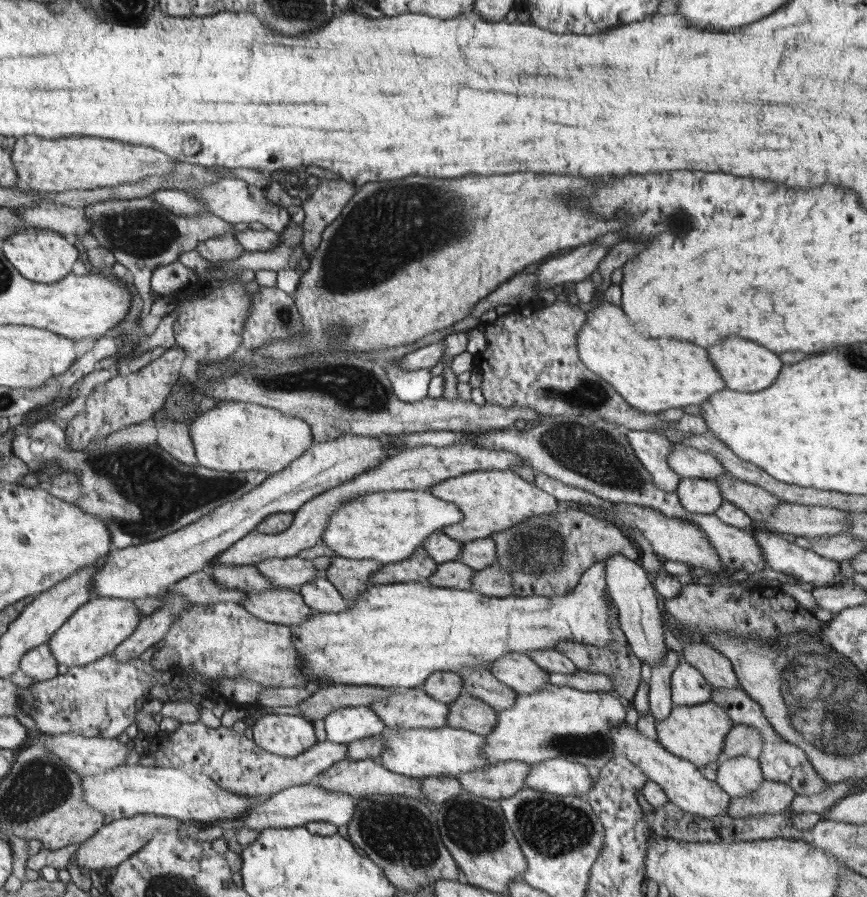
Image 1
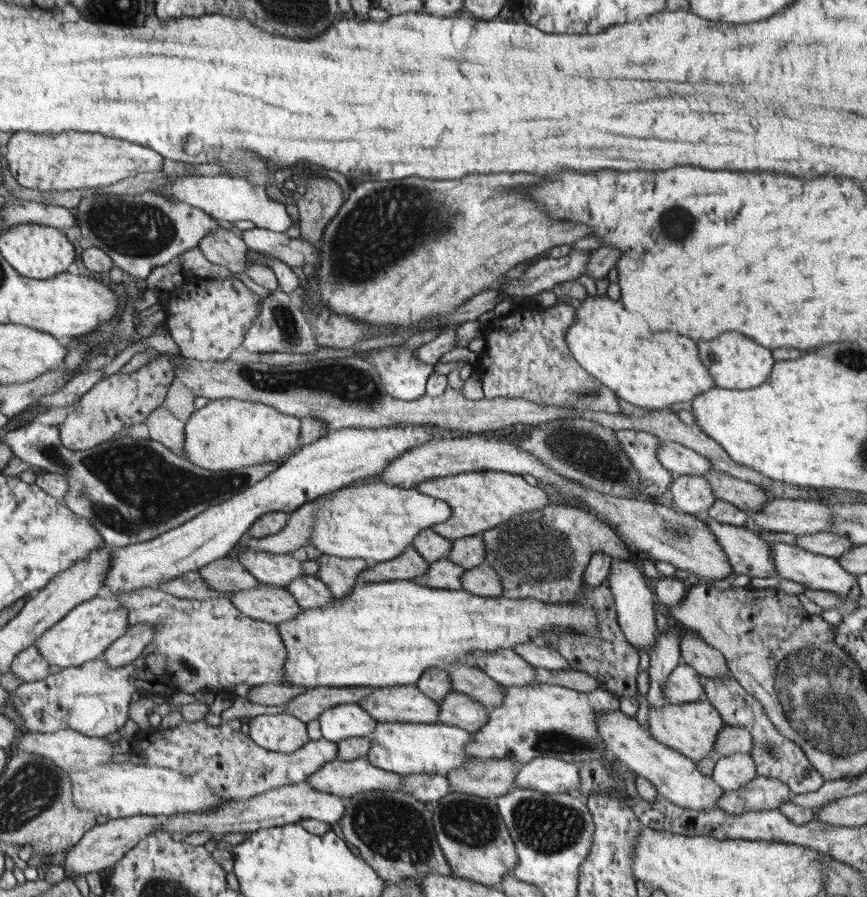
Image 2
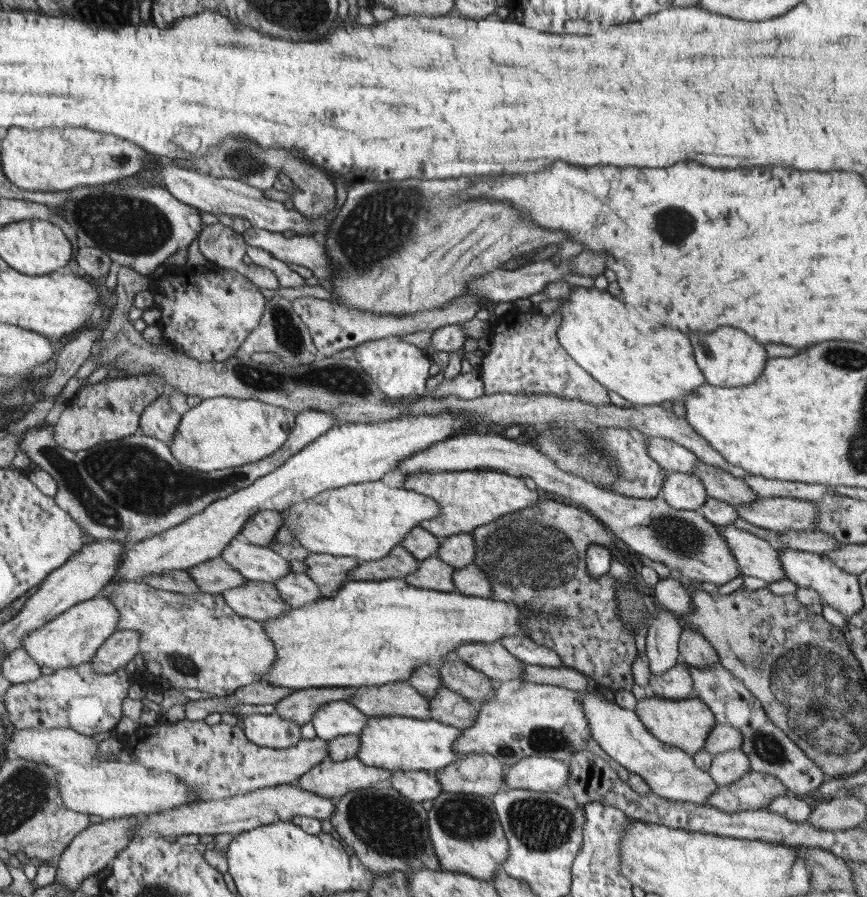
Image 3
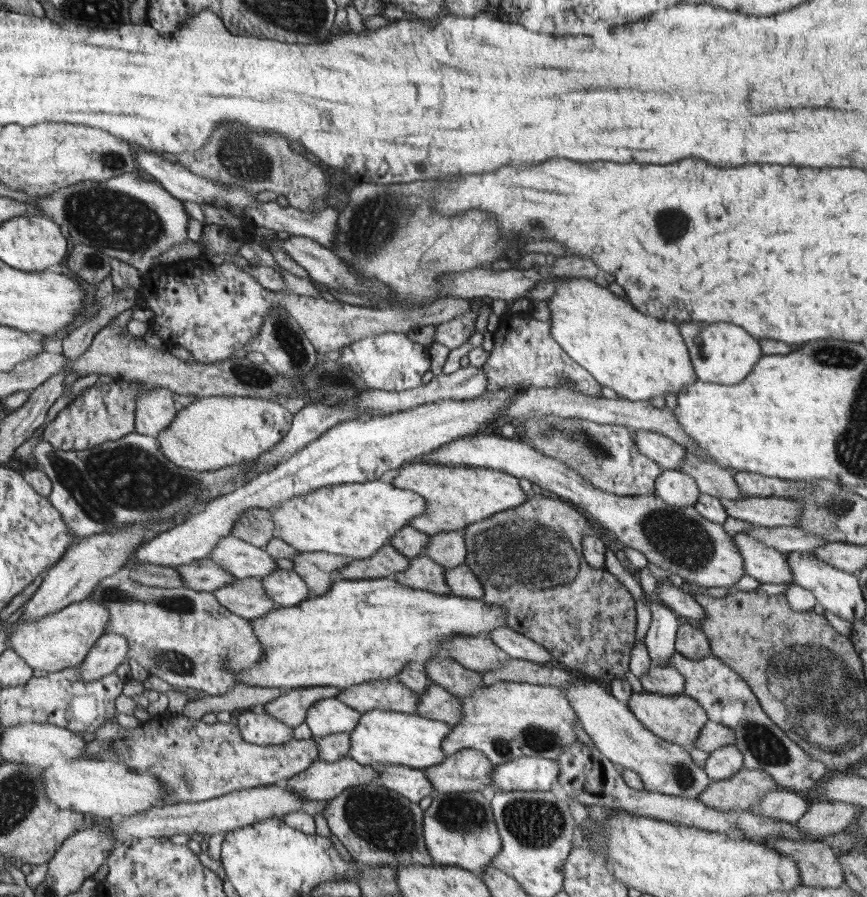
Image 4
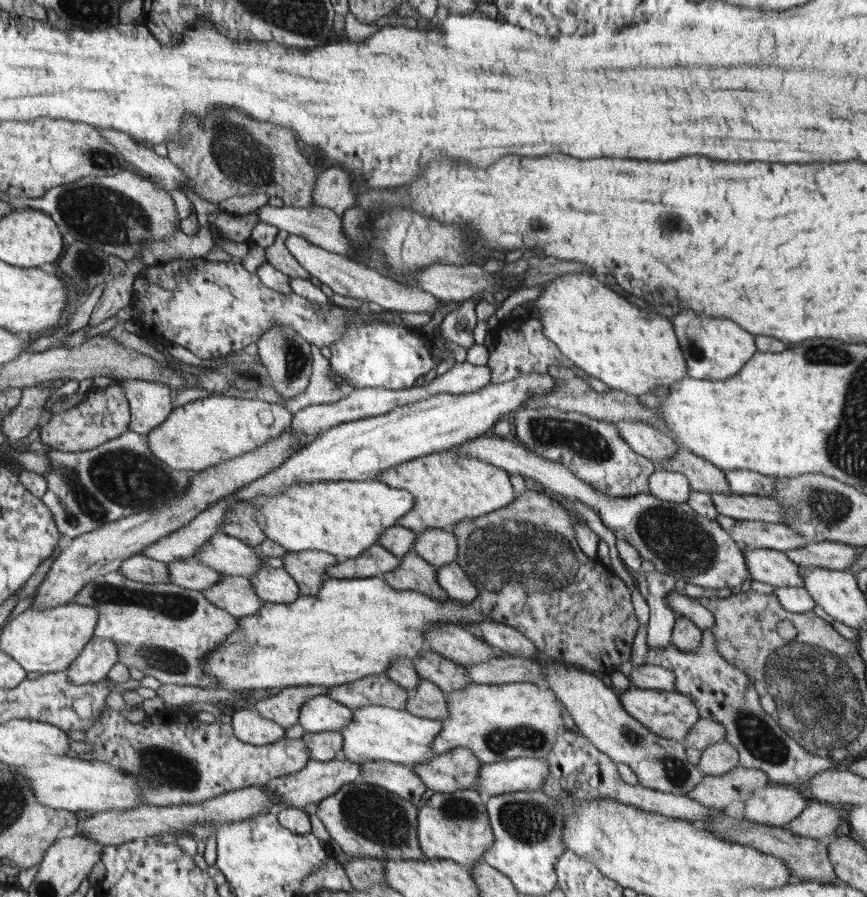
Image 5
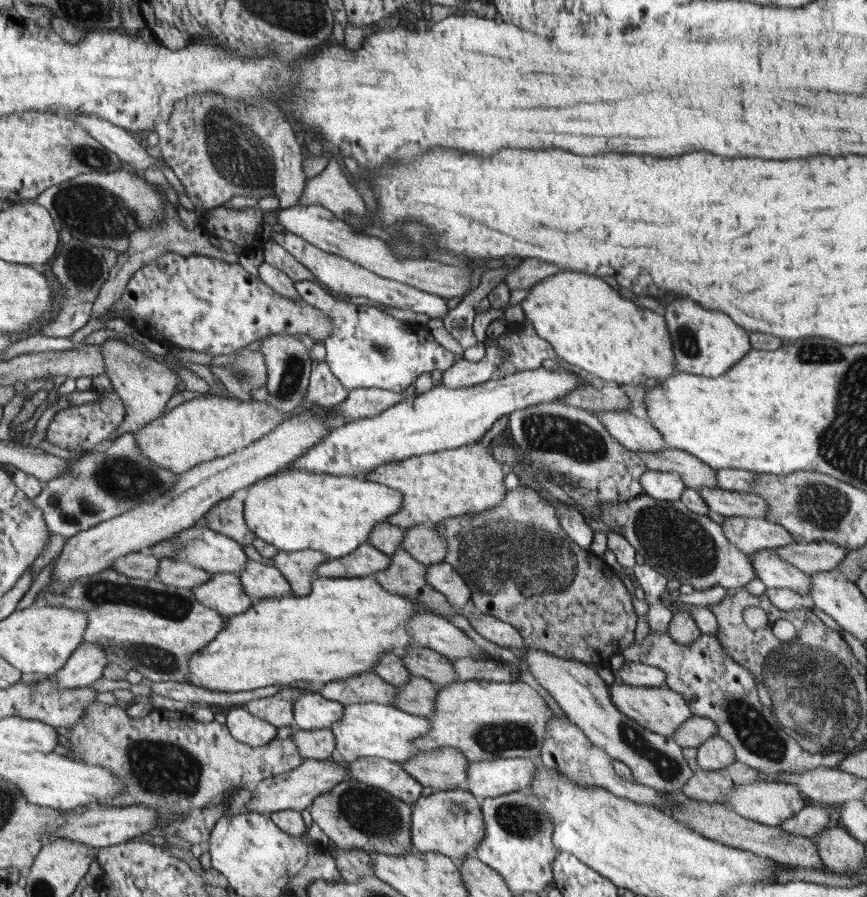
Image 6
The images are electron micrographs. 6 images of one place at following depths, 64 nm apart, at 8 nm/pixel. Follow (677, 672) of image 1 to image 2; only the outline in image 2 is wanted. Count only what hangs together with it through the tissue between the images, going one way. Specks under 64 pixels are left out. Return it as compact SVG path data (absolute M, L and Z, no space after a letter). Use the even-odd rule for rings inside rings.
M679 662L679 666L671 672L663 688L665 688L665 696L669 704L699 702L705 696L699 672L683 662Z

